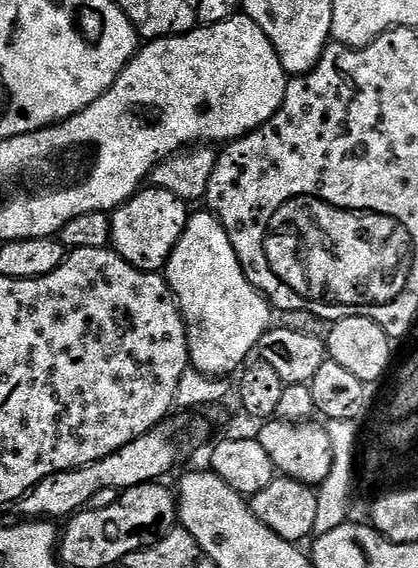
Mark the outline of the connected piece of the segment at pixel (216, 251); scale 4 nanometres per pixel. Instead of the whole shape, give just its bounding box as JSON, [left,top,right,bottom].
[165,210,273,377]

